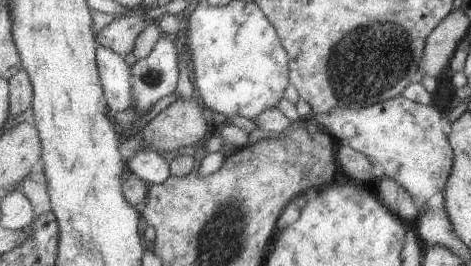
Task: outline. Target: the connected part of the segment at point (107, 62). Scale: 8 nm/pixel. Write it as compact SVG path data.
M99 46L97 64L101 80L108 99L108 108L113 117L129 108L135 109L135 94L133 94L133 70L125 62L123 55L107 47Z

